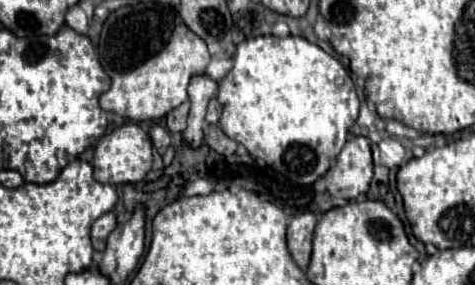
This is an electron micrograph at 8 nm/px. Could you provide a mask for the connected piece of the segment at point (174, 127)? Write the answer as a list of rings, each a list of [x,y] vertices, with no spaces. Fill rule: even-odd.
[[[182,103],[180,107],[172,109],[168,115],[166,115],[166,125],[172,133],[182,133],[186,129],[186,117],[188,117],[188,109],[190,109],[190,103]]]

